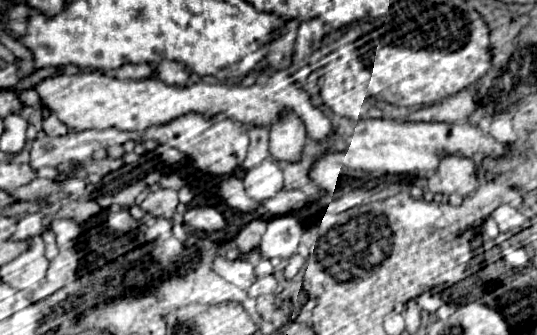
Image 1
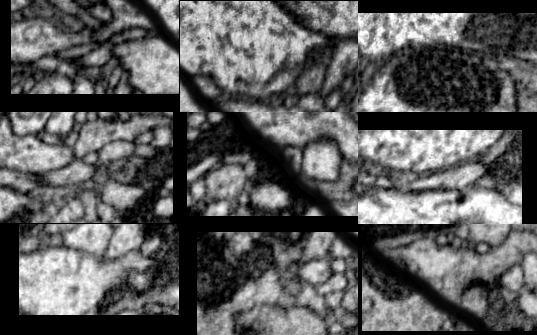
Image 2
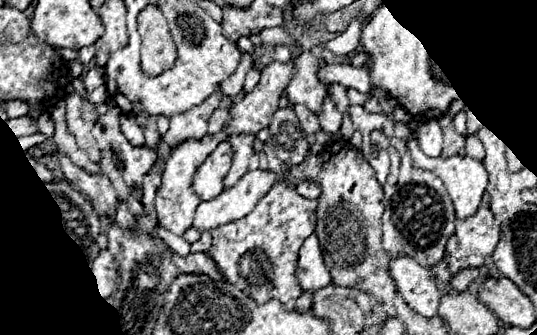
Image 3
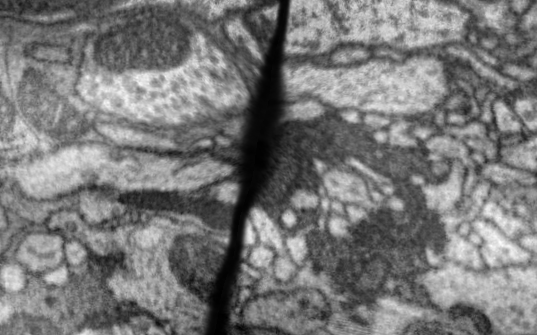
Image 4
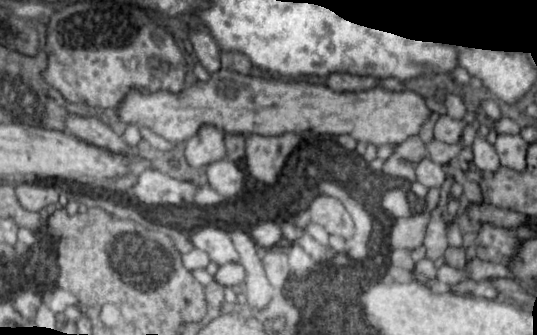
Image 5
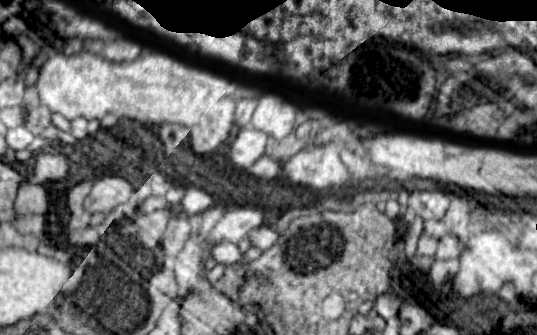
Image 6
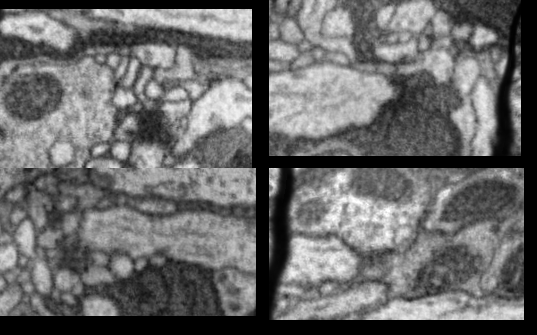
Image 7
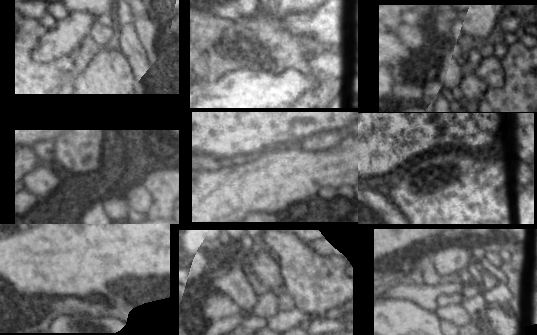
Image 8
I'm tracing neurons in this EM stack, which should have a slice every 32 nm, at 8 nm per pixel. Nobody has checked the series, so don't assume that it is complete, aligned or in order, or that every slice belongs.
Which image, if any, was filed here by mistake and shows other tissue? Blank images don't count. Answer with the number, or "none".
3

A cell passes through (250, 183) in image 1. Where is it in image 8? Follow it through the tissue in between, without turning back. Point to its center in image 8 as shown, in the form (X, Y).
(41, 182)

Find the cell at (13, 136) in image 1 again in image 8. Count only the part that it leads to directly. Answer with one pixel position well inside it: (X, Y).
(472, 89)

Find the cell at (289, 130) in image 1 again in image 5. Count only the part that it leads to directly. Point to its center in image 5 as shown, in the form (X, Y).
(207, 147)

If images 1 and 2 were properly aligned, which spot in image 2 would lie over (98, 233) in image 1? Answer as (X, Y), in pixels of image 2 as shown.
(144, 218)

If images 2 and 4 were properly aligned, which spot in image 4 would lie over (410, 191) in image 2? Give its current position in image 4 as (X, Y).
(169, 148)

